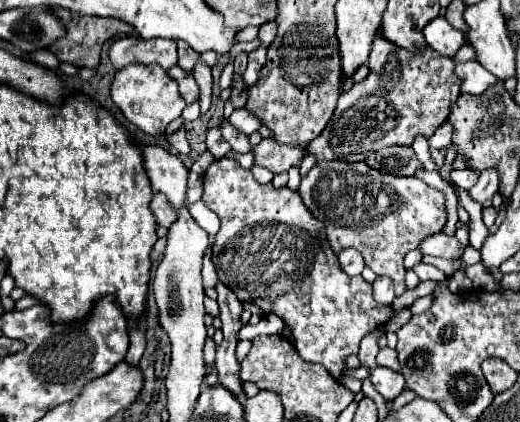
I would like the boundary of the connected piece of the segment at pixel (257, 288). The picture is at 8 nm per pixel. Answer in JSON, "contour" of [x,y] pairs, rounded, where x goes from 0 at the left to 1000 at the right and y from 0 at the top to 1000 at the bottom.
{"contour":[[[448,374],[413,379],[390,417],[390,479],[421,512],[425,540],[410,578],[410,626],[417,635],[421,664],[440,678],[463,716],[487,716],[510,744],[537,749],[567,796],[567,825],[575,844],[590,858],[621,863],[640,896],[652,896],[663,853],[687,839],[694,801],[713,791],[721,777],[740,773],[756,749],[752,725],[733,725],[713,701],[713,673],[694,654],[667,654],[644,597],[625,564],[625,536],[594,507],[575,455],[556,445],[525,445],[525,436],[498,436],[487,412],[463,398]]]}

